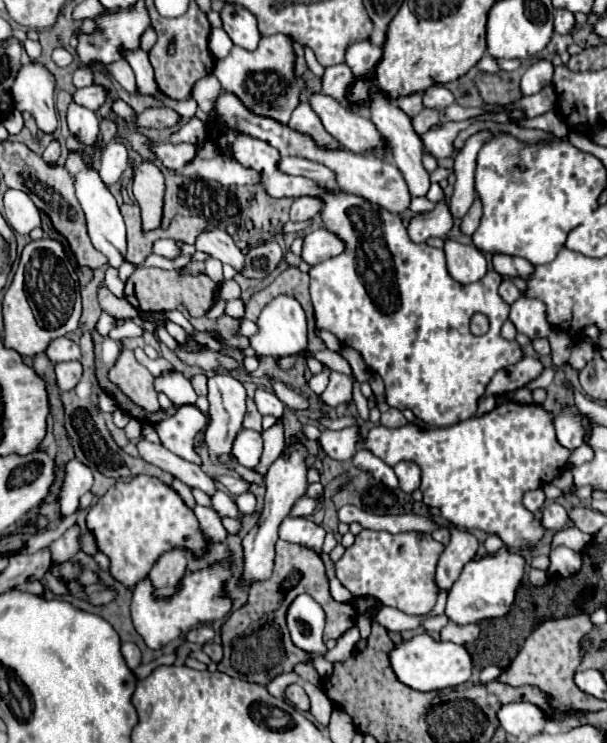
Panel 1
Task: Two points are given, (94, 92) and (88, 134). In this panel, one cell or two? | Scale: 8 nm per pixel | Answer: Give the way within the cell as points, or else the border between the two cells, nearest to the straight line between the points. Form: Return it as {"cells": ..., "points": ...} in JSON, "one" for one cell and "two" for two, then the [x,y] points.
{"cells":"two","points":[[72,102],[75,102],[77,105],[81,105],[81,107],[86,107],[87,109],[90,109],[91,111],[98,113]]}

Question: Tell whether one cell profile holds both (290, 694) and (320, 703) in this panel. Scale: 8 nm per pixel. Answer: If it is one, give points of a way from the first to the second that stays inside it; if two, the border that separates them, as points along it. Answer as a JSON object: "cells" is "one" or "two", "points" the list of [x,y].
{"cells":"two","points":[[298,682],[298,684],[301,684],[301,687],[303,687],[303,689],[307,692],[307,695],[309,696],[310,711]]}

